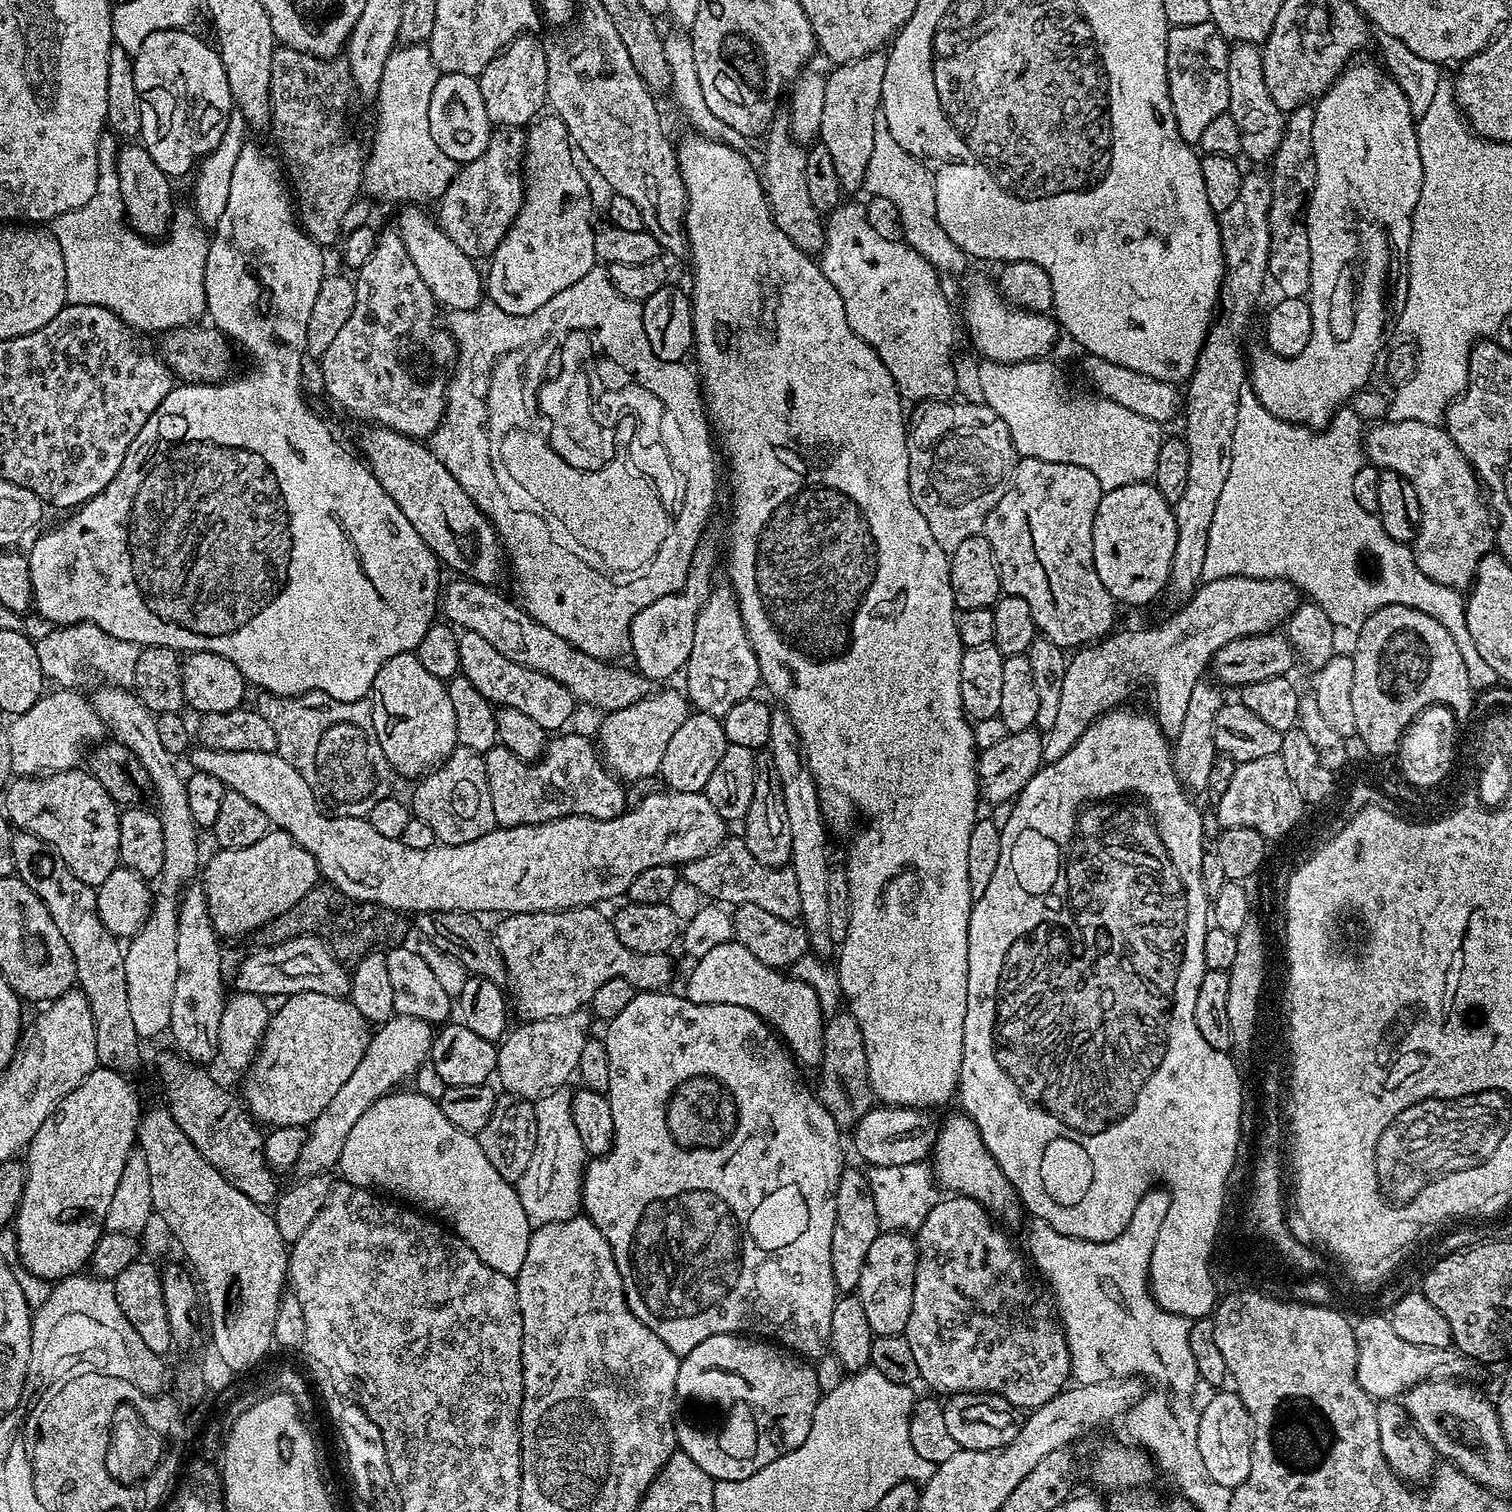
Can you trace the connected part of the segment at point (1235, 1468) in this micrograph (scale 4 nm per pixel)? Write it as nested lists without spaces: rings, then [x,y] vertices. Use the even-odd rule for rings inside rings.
[[[1216,1390],[1211,1393],[1205,1404],[1199,1409],[1198,1451],[1202,1453],[1202,1462],[1210,1478],[1227,1488],[1236,1488],[1250,1474],[1252,1457],[1252,1423],[1246,1406],[1242,1406],[1239,1396],[1232,1390]]]

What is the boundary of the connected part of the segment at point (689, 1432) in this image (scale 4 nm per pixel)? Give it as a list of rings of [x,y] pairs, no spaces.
[[[718,1334],[706,1338],[706,1342],[698,1342],[690,1354],[686,1354],[678,1366],[678,1382],[676,1383],[676,1402],[674,1405],[674,1419],[676,1422],[676,1443],[679,1451],[685,1452],[706,1474],[710,1474],[712,1479],[718,1480],[741,1480],[750,1478],[750,1474],[758,1474],[762,1466],[770,1466],[774,1458],[782,1458],[782,1454],[790,1454],[790,1450],[798,1450],[802,1442],[806,1442],[806,1434],[810,1434],[810,1422],[814,1418],[814,1410],[820,1401],[821,1392],[818,1390],[818,1378],[816,1369],[811,1363],[805,1362],[801,1357],[769,1342],[764,1338],[749,1338],[744,1334]]]

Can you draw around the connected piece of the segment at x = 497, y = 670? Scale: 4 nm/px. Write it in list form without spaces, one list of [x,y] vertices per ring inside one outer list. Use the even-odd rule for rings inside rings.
[[[467,630],[460,632],[458,658],[460,672],[470,678],[470,682],[474,682],[474,690],[478,690],[482,698],[486,698],[494,706],[522,710],[522,714],[534,718],[534,722],[538,722],[538,726],[546,730],[563,729],[563,724],[571,718],[572,711],[578,708],[577,700],[572,697],[570,690],[566,690],[566,686],[546,674],[518,666],[518,662],[510,662],[506,654],[498,654],[498,650],[494,650],[494,646],[490,646],[490,642],[486,642],[486,638],[478,634]]]

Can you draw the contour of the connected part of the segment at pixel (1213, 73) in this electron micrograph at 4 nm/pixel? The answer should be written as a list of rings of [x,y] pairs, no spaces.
[[[1211,19],[1202,22],[1198,26],[1178,26],[1177,28],[1169,27],[1168,41],[1166,42],[1166,78],[1168,79],[1168,93],[1170,94],[1170,106],[1174,114],[1174,122],[1178,126],[1178,134],[1187,144],[1196,146],[1199,145],[1203,131],[1210,122],[1214,122],[1214,118],[1218,118],[1218,114],[1228,111],[1228,103],[1230,102],[1230,86],[1226,83],[1226,62],[1228,61],[1228,50],[1230,44],[1225,40],[1216,27],[1212,25]]]

